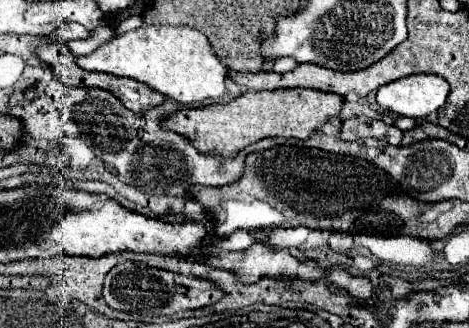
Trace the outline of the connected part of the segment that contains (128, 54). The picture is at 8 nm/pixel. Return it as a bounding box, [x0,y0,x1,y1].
[76,25,226,103]

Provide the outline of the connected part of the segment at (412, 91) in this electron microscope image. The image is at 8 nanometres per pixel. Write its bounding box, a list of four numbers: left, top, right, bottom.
[378,75,450,119]

